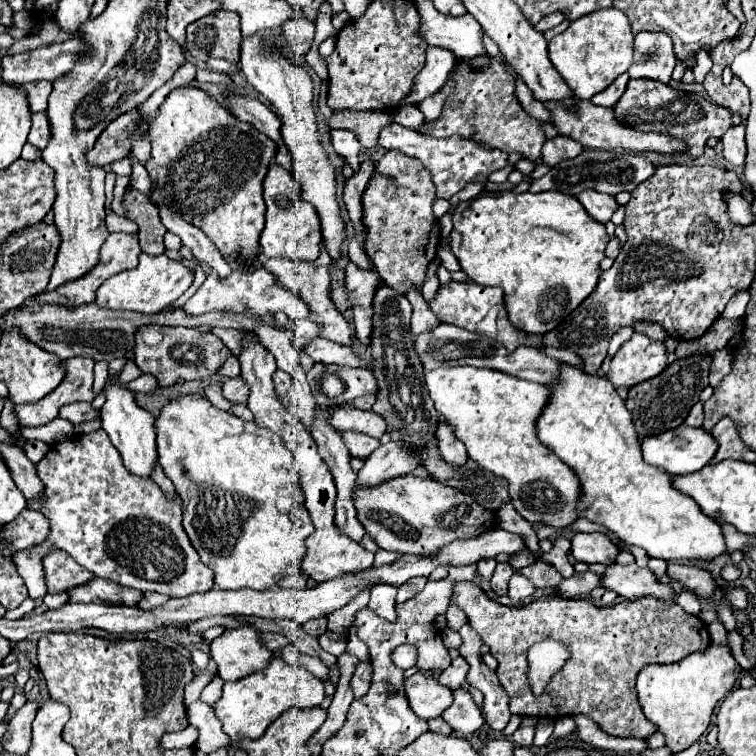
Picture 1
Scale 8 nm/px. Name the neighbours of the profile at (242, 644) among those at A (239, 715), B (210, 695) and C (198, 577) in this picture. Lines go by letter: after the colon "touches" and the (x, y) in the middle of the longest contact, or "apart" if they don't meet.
A: touches (251, 674)
B: touches (221, 677)
C: apart

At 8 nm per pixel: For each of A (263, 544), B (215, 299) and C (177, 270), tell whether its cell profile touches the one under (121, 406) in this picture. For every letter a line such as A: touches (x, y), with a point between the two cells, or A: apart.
A: touches (156, 437)
B: apart
C: apart

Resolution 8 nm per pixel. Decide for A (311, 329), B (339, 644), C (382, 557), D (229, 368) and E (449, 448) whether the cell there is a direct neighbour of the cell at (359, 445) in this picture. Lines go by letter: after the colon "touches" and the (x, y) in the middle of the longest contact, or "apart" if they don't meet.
A: apart
B: apart
C: apart
D: apart
E: apart

